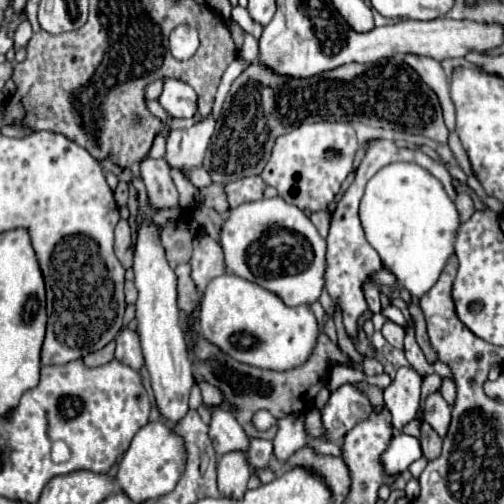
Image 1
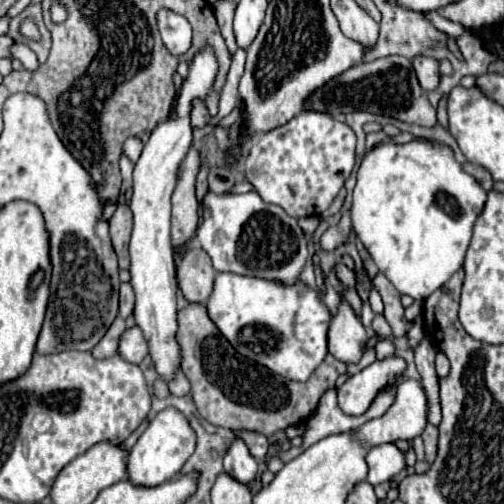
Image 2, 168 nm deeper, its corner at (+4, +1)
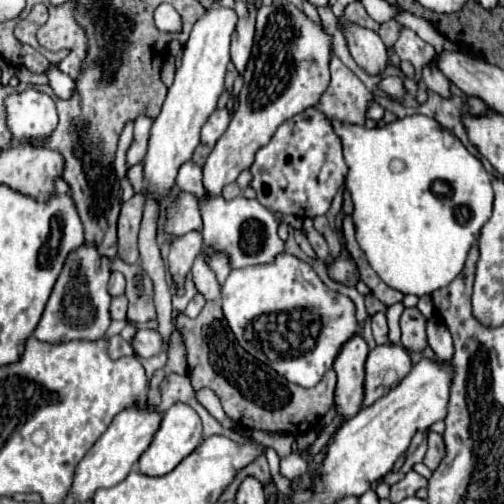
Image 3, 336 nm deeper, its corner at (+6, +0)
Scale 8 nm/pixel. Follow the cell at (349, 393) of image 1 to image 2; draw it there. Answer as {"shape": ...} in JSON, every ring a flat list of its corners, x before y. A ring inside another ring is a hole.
{"shape":[[389,357,383,361,375,361,373,365,365,367,361,373,349,377,337,389,337,403,345,415,363,415,375,395,399,381,399,375,405,371,405,361,401,357]]}

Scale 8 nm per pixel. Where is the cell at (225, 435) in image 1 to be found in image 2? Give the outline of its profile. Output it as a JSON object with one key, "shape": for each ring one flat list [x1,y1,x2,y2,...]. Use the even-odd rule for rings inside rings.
{"shape":[[235,437,229,443,229,447,227,447,225,455,223,455,223,467,231,477,239,479,241,483,251,483,255,479,257,461,249,453,249,449,247,449,247,445,245,445,245,441,241,437]]}

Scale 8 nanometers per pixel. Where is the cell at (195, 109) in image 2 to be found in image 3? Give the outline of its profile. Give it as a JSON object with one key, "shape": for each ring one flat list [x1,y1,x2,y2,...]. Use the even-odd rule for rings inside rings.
{"shape":[[215,110,209,120,205,122,203,130,201,130,201,142,207,144,207,146,215,146,215,142,223,136,223,132,227,130,231,118,229,118,229,112,227,110]]}

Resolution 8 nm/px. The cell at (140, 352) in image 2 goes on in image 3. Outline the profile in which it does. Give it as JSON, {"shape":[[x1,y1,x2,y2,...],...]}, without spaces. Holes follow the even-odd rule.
{"shape":[[151,328,137,330,131,344,133,344,135,354,143,356,143,358,151,358,151,356,161,354,165,350,165,342,163,342,161,334,157,330,151,330]]}

